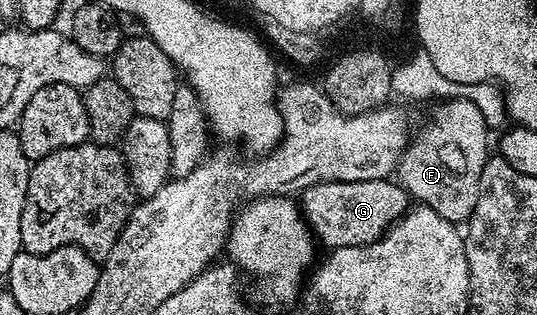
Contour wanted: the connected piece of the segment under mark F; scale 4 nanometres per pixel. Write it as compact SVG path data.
M445 99L435 105L436 113L432 121L411 137L410 143L400 155L398 165L398 183L413 201L419 202L423 207L434 210L451 224L463 225L472 216L474 206L478 202L478 186L482 178L482 166L488 161L488 136L490 129L482 118L482 110L474 106L472 100Z

